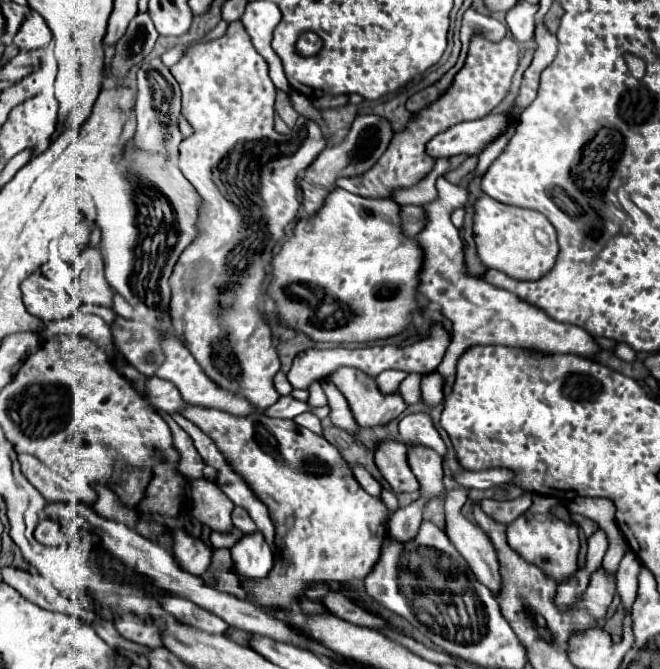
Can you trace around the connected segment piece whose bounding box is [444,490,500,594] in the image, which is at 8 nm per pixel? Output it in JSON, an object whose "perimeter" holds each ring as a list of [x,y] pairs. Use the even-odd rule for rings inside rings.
{"perimeter":[[[450,490],[446,492],[446,504],[444,504],[444,510],[446,510],[446,536],[450,538],[450,542],[454,544],[454,548],[464,556],[464,560],[468,562],[470,570],[474,572],[474,576],[478,578],[478,582],[482,582],[484,586],[488,586],[492,590],[492,594],[498,592],[500,588],[500,574],[498,574],[498,558],[494,554],[494,546],[492,542],[486,538],[486,534],[476,526],[472,524],[470,520],[464,518],[462,514],[462,506],[468,498],[468,492],[466,490]]]}

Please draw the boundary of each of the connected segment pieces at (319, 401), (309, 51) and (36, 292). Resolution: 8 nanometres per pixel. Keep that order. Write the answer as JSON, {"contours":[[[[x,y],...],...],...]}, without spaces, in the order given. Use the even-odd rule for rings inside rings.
{"contours":[[[[318,382],[314,386],[310,386],[308,392],[310,392],[310,398],[308,398],[308,406],[310,408],[318,408],[318,406],[326,406],[328,404],[328,398],[326,398],[326,394],[324,394],[324,390],[322,390],[322,386]]],[[[306,32],[306,34],[302,34],[302,38],[298,40],[298,52],[300,52],[302,56],[312,56],[312,54],[316,54],[320,48],[322,48],[322,40],[320,40],[314,32]]],[[[40,270],[30,274],[22,284],[20,290],[24,294],[26,310],[42,320],[58,320],[68,318],[74,312],[72,298],[68,292],[54,284],[54,280],[46,278]]]]}

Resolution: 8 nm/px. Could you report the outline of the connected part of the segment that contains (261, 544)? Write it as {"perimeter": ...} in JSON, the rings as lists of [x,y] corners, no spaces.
{"perimeter":[[[262,532],[242,534],[242,538],[232,546],[232,560],[242,576],[262,578],[270,572],[274,555]]]}

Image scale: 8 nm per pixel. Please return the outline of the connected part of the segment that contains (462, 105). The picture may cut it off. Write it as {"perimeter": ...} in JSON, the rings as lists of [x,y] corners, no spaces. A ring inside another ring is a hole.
{"perimeter":[[[474,36],[470,42],[466,64],[456,74],[456,78],[454,78],[452,86],[446,90],[444,98],[440,98],[434,106],[428,106],[426,110],[418,112],[416,120],[404,132],[398,132],[392,138],[386,154],[382,154],[382,158],[366,174],[360,174],[360,180],[338,178],[336,184],[352,194],[378,196],[378,198],[386,198],[396,188],[416,184],[434,166],[434,160],[424,154],[426,142],[430,138],[434,138],[436,134],[448,130],[452,124],[484,118],[506,96],[516,68],[518,68],[518,46],[512,40],[504,38],[502,42],[494,44],[494,42],[486,42],[482,36]]]}

